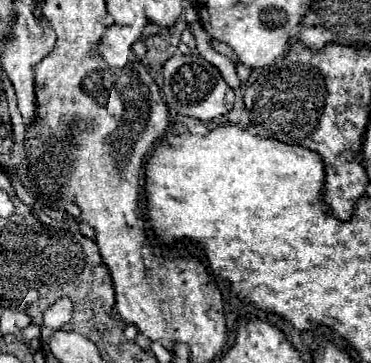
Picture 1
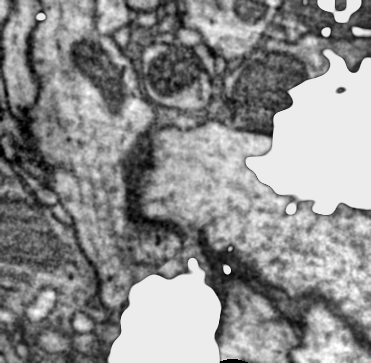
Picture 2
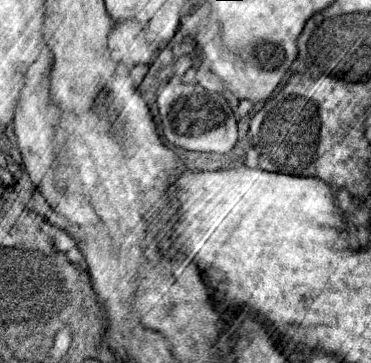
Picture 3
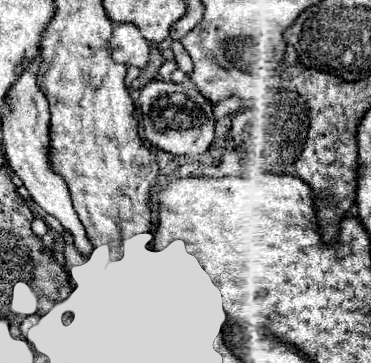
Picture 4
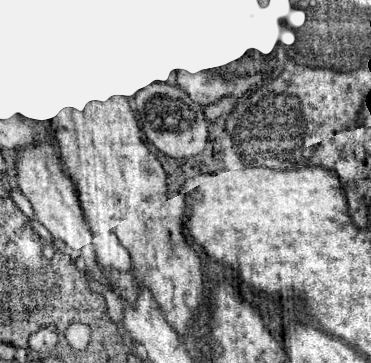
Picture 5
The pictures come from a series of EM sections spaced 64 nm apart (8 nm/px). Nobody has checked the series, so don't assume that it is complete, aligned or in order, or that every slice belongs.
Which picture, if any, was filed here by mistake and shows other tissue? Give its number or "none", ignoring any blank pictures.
none

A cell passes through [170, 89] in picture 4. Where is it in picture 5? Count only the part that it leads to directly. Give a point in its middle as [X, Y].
[176, 126]

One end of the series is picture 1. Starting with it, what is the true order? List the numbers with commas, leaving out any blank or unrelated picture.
1, 2, 3, 4, 5

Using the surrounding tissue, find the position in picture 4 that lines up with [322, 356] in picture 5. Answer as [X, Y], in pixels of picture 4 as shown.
[274, 362]

